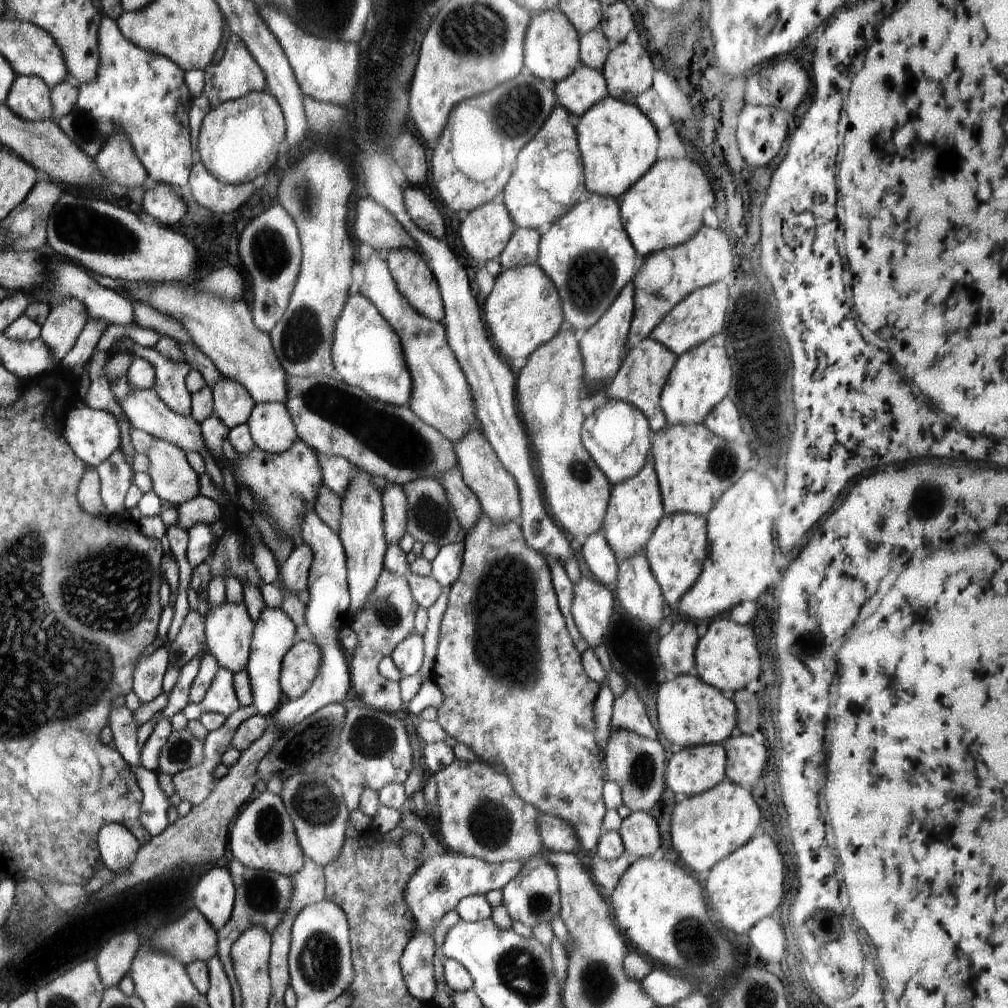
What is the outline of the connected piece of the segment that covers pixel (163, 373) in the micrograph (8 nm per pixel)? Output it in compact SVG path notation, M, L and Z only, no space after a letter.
M135 342L130 346L129 352L136 357L143 357L148 360L156 372L154 376L154 387L152 388L160 397L160 400L176 414L190 416L191 398L186 388L185 378L192 370L186 362L174 362L164 358L159 352L150 348L138 345Z

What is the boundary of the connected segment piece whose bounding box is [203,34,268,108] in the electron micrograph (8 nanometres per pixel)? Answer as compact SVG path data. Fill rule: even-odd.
M237 34L230 35L224 48L224 56L220 62L210 63L210 66L205 68L204 74L203 93L206 94L206 98L210 102L210 108L216 108L222 102L246 96L249 92L262 92L268 89L264 71L252 58L252 54L248 52L247 46L244 46L244 42Z

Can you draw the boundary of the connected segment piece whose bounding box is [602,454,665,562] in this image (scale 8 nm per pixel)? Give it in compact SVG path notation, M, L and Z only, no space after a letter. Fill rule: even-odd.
M648 455L644 468L632 477L632 480L625 480L622 484L611 486L611 493L608 508L604 516L602 529L608 546L612 548L616 560L628 560L636 558L636 554L644 552L646 543L656 530L656 526L664 516L662 497L652 455Z

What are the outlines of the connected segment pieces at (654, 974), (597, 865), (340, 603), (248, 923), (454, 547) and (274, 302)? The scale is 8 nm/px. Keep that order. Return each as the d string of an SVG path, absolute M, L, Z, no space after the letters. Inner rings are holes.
M654 969L642 979L642 988L656 1002L656 1005L663 1007L676 1006L676 1002L680 1002L682 998L686 998L690 994L704 993L702 990L700 992L692 990L690 982L686 982L682 978L676 978L664 970Z
M593 852L592 854L592 880L606 897L610 896L620 882L621 876L630 868L632 858L628 854L621 854L614 860L602 860Z
M314 510L302 516L302 542L312 548L314 562L312 563L307 589L309 602L305 606L305 623L312 633L313 641L318 644L322 652L322 664L318 676L314 678L312 686L297 699L293 699L277 708L272 715L280 730L278 738L290 728L294 728L303 718L320 711L323 706L343 702L352 694L349 667L346 665L344 650L341 641L343 628L353 621L350 612L350 594L347 580L346 556L340 538L330 526L324 524Z
M236 859L229 860L228 863L225 863L225 867L229 870L235 886L235 901L230 920L224 924L222 930L217 931L217 955L222 966L224 966L224 970L226 970L228 980L233 982L235 977L233 976L233 964L230 956L232 943L240 934L244 934L246 930L256 926L256 924L262 924L268 930L268 934L272 936L276 926L284 918L284 912L290 908L290 900L292 900L294 890L292 890L291 876L276 874L276 872L252 870L252 868L242 866Z
M464 541L439 547L432 559L431 577L444 587L450 587L462 568Z
M276 204L254 218L240 237L240 262L245 278L254 286L252 320L262 332L270 334L284 314L301 269L301 244L298 229L288 212Z

